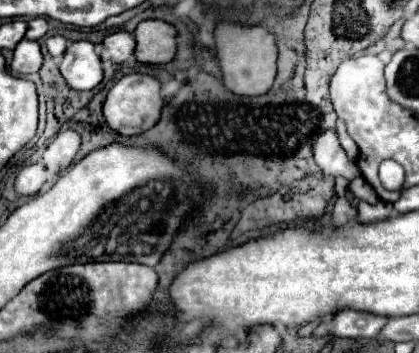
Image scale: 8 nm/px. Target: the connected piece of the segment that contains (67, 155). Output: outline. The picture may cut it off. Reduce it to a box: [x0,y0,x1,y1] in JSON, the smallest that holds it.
[44,130,80,174]

